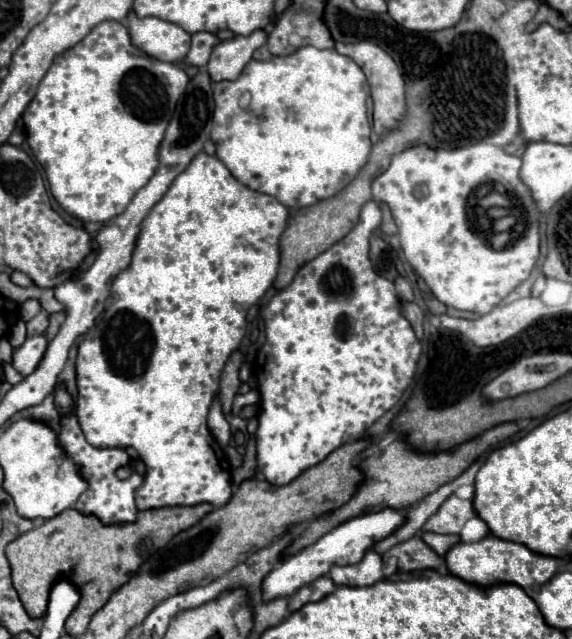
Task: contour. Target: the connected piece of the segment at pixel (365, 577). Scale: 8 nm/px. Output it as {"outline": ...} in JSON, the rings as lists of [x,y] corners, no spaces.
{"outline":[[[368,550],[362,562],[354,566],[336,566],[330,570],[330,578],[334,580],[336,586],[348,584],[348,586],[368,586],[374,584],[382,578],[382,558],[374,552]]]}

